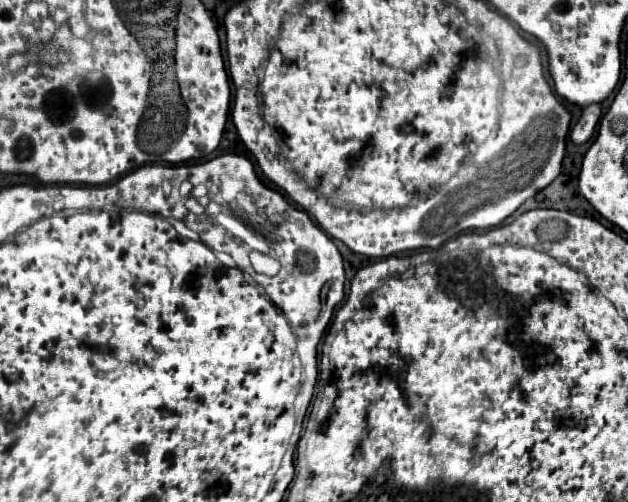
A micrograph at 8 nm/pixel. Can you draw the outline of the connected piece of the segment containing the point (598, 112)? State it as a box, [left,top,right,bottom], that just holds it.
[570,104,602,144]

